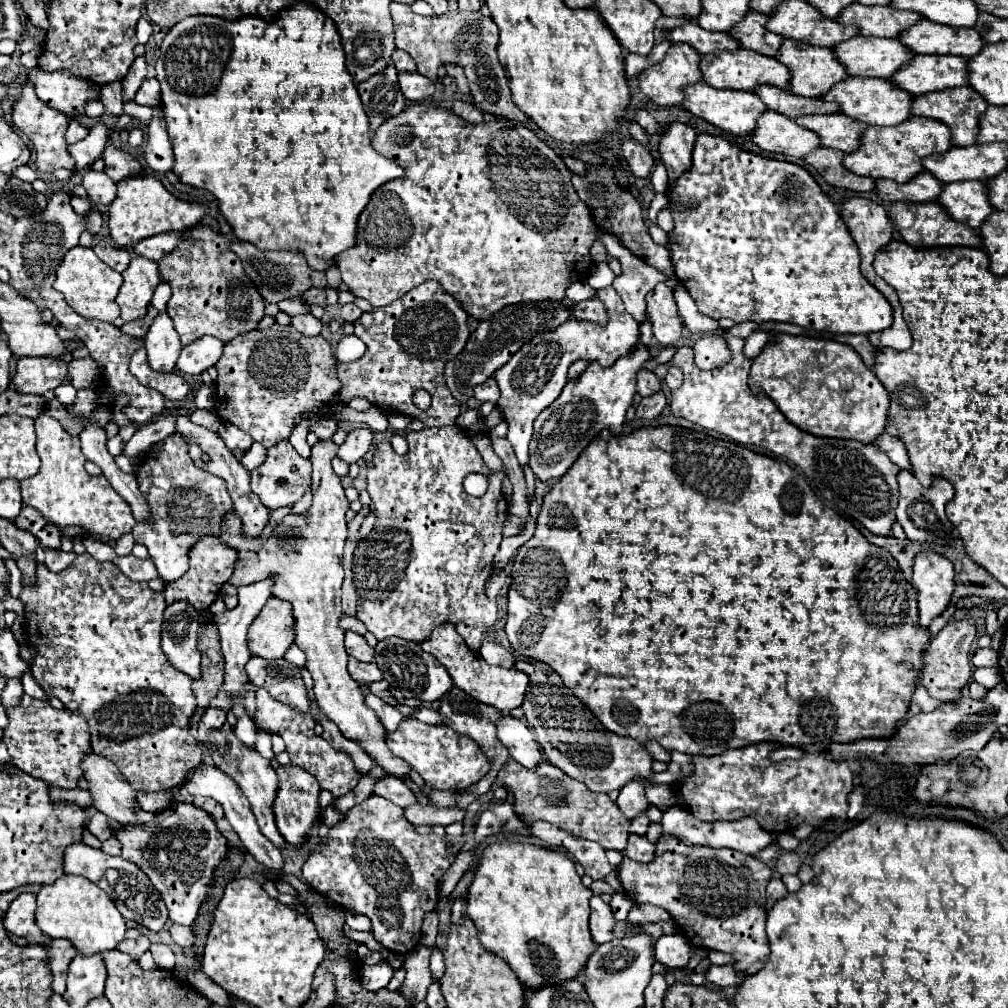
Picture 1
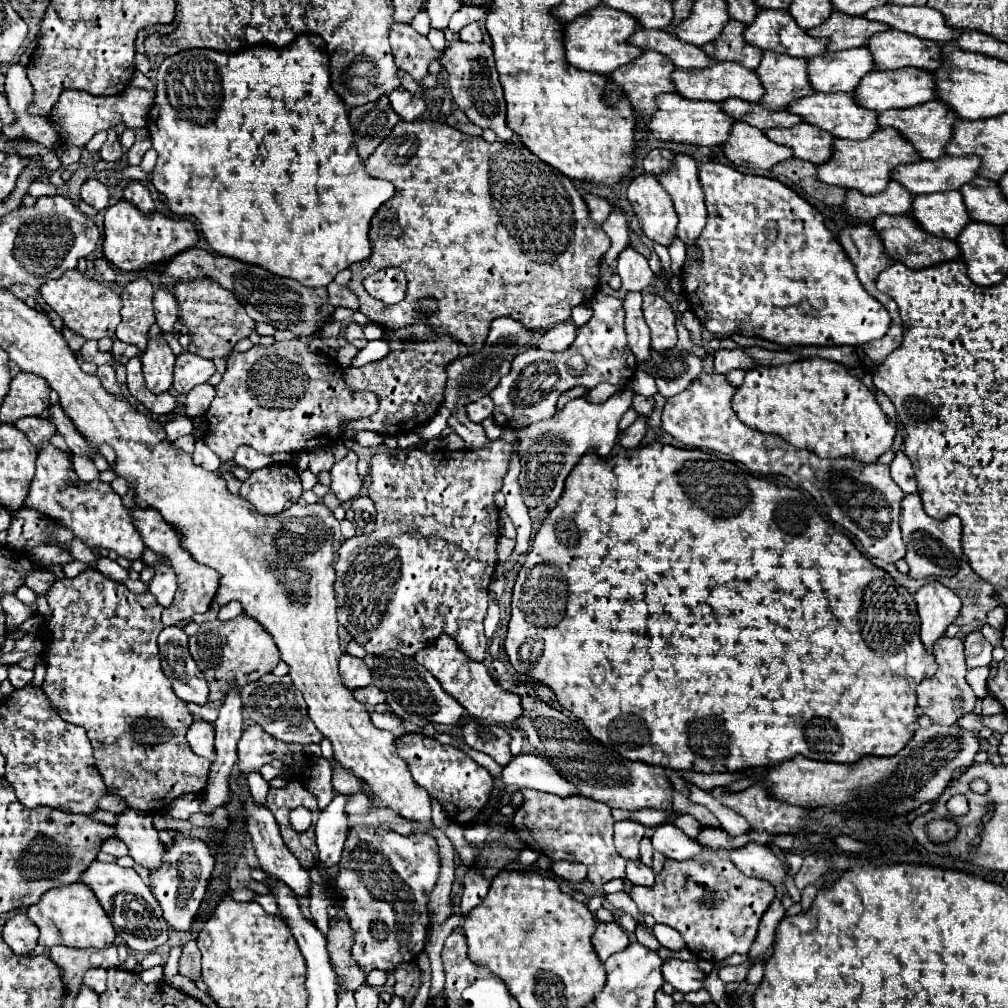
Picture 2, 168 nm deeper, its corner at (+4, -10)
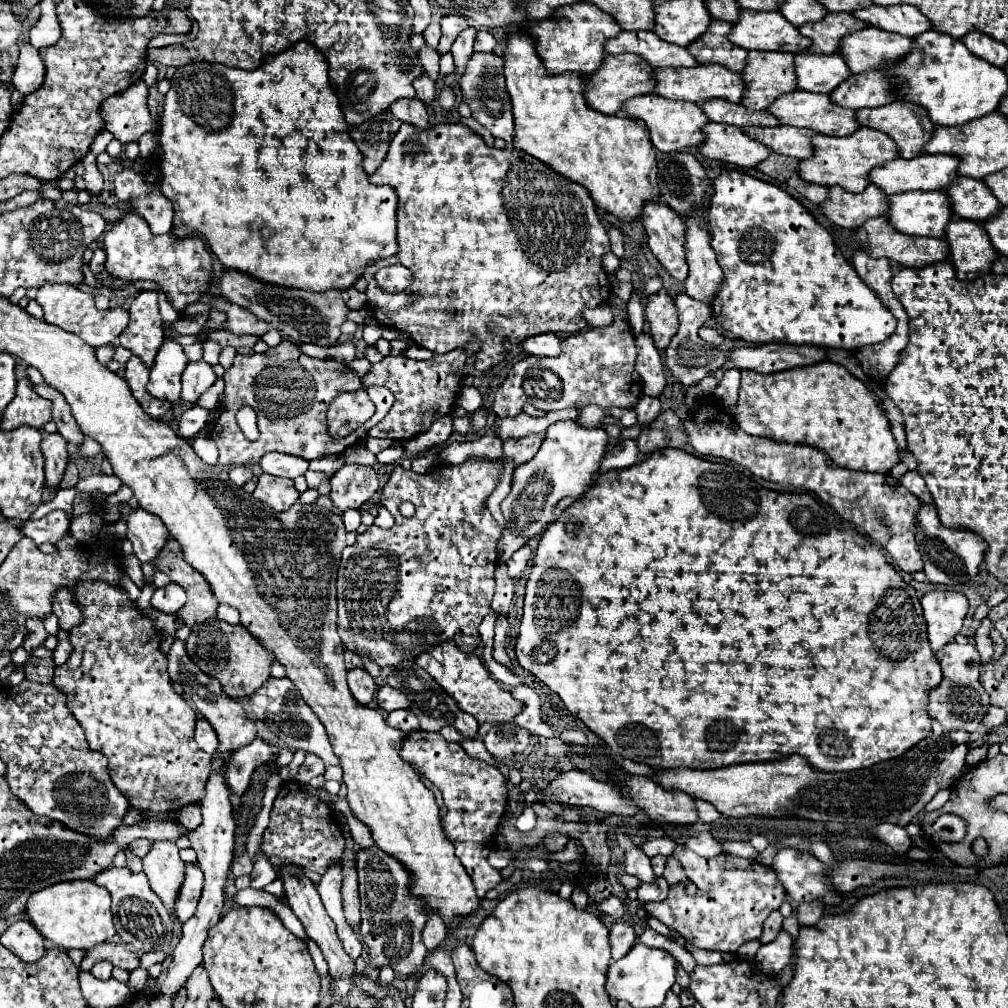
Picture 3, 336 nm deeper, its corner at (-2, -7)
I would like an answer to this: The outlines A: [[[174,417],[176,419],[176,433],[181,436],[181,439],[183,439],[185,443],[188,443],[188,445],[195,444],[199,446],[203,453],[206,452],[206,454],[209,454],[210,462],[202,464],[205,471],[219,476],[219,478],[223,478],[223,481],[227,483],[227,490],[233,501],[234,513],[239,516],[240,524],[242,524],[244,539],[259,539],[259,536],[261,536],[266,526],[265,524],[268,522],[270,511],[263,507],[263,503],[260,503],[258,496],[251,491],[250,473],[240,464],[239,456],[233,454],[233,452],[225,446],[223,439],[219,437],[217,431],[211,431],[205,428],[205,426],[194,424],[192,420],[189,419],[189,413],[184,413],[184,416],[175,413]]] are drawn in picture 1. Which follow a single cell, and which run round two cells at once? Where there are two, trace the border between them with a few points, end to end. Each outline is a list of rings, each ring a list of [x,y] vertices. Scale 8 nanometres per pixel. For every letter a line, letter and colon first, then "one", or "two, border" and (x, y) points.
A: one

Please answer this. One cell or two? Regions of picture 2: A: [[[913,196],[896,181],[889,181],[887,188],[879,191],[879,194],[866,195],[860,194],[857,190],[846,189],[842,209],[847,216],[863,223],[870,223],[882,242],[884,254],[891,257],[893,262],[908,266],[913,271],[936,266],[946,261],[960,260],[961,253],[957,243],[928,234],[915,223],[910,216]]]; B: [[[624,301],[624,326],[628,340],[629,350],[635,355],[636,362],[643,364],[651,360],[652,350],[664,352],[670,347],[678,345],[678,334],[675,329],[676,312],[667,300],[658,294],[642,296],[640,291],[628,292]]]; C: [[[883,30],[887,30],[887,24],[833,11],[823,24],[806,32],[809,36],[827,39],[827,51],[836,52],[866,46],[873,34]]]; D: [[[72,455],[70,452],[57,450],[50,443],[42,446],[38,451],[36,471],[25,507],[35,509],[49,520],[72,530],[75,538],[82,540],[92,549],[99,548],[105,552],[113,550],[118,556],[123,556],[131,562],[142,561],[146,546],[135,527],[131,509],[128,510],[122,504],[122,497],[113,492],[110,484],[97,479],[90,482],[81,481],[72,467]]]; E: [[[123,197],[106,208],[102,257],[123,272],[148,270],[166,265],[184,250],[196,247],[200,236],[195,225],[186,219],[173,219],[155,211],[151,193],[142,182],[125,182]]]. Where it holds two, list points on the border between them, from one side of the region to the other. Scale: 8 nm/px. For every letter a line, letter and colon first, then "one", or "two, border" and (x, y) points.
A: two, border (909, 214), (880, 213), (871, 223)
B: two, border (642, 296), (641, 311), (649, 331), (649, 344), (652, 349)
C: one
D: one
E: two, border (122, 199), (129, 201), (143, 214), (148, 215), (155, 212)

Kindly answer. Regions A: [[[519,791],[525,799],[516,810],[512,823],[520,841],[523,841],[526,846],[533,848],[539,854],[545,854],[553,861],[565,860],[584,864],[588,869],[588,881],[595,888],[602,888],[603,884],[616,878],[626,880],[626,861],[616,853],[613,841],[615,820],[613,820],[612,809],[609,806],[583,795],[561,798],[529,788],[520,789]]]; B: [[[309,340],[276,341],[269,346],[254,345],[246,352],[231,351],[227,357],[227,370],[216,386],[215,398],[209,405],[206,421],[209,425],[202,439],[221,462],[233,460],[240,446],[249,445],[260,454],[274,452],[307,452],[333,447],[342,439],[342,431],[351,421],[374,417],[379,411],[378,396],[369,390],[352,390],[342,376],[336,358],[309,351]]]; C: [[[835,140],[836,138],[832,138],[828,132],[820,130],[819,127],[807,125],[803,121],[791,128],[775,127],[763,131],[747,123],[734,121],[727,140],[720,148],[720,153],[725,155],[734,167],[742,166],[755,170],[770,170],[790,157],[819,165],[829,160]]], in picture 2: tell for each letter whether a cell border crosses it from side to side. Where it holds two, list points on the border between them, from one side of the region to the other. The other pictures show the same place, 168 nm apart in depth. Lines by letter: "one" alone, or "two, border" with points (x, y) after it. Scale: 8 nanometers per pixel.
A: one
B: one
C: two, border (762, 133), (772, 141), (785, 145), (794, 156)

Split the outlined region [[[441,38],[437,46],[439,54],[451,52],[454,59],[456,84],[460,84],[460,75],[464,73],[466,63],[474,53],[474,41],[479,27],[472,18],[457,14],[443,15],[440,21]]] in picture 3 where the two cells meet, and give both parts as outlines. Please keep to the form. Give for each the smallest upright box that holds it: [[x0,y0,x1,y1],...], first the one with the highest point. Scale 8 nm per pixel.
[[436,14,474,54],[450,24,479,85]]

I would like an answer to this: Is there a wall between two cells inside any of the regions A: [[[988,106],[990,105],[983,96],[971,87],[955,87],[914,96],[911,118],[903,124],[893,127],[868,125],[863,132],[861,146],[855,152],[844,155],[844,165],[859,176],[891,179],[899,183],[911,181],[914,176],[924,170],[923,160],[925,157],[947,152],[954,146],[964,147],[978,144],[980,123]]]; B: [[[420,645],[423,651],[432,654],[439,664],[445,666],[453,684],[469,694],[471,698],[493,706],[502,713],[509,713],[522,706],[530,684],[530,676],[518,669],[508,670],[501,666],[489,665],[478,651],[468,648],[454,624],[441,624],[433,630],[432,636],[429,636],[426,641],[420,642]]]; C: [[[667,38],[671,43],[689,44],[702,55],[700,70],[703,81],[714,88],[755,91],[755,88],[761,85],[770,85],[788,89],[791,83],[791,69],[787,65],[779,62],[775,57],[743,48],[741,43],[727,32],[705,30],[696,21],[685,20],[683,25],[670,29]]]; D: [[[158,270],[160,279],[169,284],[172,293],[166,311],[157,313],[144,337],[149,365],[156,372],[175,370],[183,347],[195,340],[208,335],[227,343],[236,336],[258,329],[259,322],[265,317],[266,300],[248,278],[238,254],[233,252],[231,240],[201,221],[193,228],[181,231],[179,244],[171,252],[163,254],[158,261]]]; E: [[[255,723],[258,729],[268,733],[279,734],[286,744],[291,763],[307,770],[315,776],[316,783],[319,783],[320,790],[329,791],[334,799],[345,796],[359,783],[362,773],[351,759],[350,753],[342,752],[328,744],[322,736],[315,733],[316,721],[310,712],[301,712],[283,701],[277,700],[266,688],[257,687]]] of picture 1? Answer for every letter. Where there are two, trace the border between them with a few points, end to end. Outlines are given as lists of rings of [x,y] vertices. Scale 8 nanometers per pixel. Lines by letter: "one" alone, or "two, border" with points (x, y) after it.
A: two, border (912, 115), (918, 114), (943, 121), (949, 128), (951, 141), (954, 145)
B: one
C: two, border (741, 47), (734, 50), (719, 49), (702, 55)
D: two, border (166, 311), (180, 343), (184, 346)
E: one

